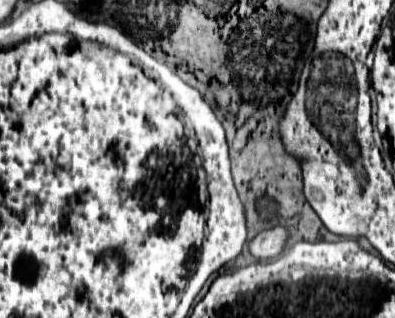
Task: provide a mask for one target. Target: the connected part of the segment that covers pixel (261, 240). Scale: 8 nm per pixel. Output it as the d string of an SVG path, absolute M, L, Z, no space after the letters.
M274 226L266 232L260 232L252 242L250 242L250 252L254 258L258 260L266 260L266 258L274 258L278 256L288 242L290 234L286 228L282 226Z

